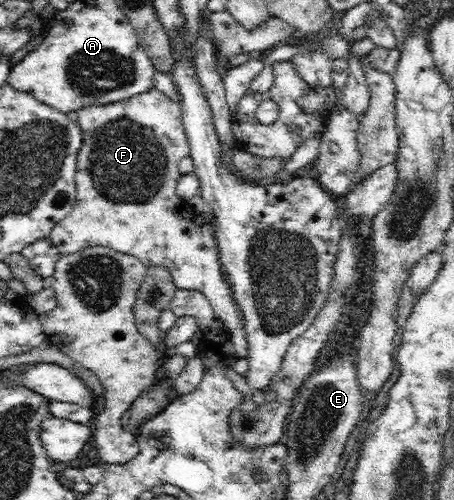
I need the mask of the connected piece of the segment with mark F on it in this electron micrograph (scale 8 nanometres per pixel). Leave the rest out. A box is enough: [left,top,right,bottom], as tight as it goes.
[49,87,247,358]

